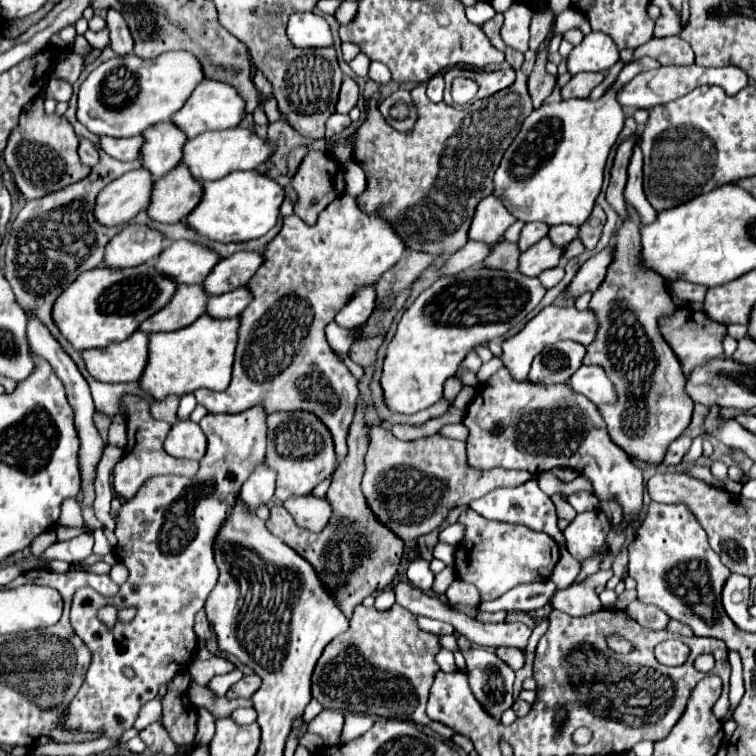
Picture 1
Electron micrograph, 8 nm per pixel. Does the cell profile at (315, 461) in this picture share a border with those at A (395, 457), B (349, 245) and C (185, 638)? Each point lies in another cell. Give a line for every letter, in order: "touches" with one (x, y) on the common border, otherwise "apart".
A: apart
B: touches (318, 417)
C: touches (266, 435)

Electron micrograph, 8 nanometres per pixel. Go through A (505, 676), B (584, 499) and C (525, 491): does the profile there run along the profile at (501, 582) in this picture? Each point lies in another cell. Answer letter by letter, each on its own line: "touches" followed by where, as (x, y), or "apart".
A: apart
B: apart
C: touches (515, 523)

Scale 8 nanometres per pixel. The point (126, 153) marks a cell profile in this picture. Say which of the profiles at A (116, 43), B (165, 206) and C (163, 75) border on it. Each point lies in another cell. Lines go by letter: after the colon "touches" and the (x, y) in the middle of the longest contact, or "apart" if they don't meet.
A: apart
B: apart
C: touches (121, 137)

